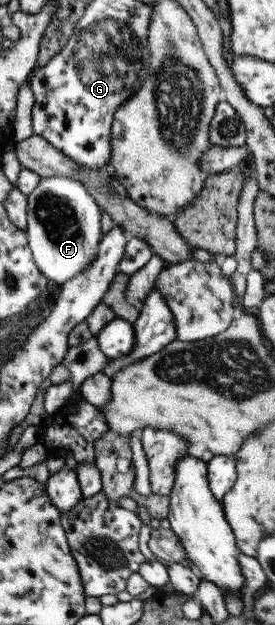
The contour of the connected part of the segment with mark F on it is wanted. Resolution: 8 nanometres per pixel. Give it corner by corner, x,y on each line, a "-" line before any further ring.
65,176
42,178
32,194
26,196
27,244
33,260
45,278
59,285
75,278
97,258
101,233
102,210
83,183

